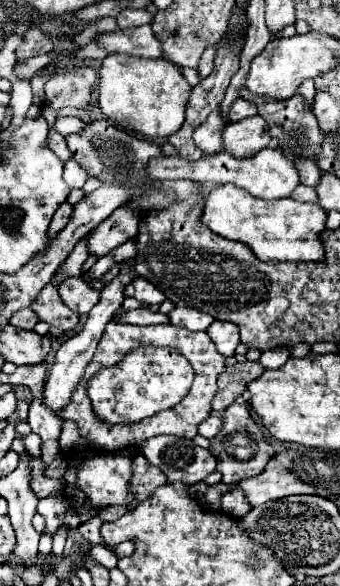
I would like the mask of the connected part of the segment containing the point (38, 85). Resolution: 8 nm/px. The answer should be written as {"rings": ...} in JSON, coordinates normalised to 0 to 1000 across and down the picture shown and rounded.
{"rings":[[[132,118],[118,130],[100,128],[97,133],[91,135],[88,142],[97,154],[103,176],[118,177],[132,172],[129,147],[141,137],[144,130],[138,118]]]}

